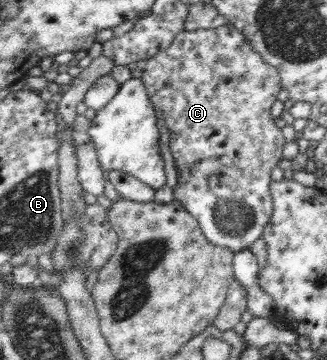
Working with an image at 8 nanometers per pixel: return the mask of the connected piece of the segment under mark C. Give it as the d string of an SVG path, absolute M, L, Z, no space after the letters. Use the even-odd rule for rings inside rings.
M231 24L211 29L196 29L180 31L167 49L161 50L147 60L145 69L142 70L141 79L149 100L157 111L161 111L161 117L165 120L165 127L171 137L171 154L175 159L178 172L177 185L175 185L174 199L177 200L185 211L189 212L201 226L204 237L213 245L229 249L236 254L249 247L262 237L265 226L269 223L273 213L272 195L270 193L271 173L283 160L283 148L287 141L283 137L282 129L277 127L276 119L271 115L271 108L277 101L277 94L281 91L281 78L277 68L267 64L261 59L261 54L251 48L251 44L245 38L243 32L234 28Z

